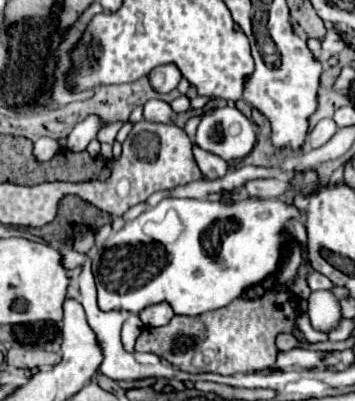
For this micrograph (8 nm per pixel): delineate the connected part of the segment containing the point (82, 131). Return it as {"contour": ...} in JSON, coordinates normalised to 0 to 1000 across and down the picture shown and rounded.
{"contour":[[[248,289],[242,299],[220,304],[220,309],[208,314],[208,324],[192,334],[186,364],[192,364],[203,379],[231,379],[231,374],[248,364],[248,354],[254,354],[259,344],[270,344],[282,314],[287,314],[287,309],[282,309],[282,299],[270,299],[270,289]]]}

